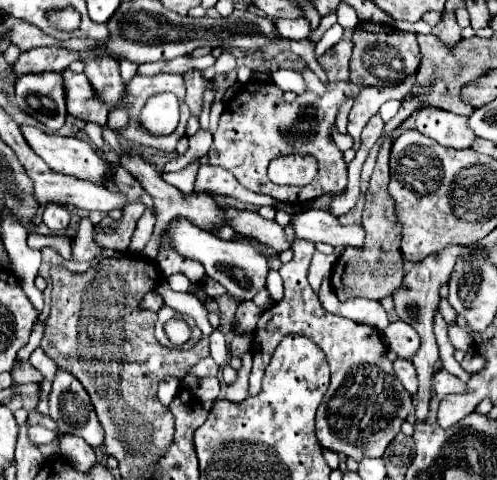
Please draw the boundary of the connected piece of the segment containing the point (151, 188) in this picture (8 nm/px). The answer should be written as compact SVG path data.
M135 152L123 154L123 156L121 156L121 166L123 166L127 172L131 172L131 174L141 182L141 186L153 196L153 200L155 200L157 224L154 226L154 232L150 241L141 252L143 258L147 258L147 260L151 261L156 258L160 249L160 235L167 227L167 224L169 224L169 220L173 220L173 216L185 216L185 218L193 220L193 224L197 224L197 226L201 226L201 228L205 228L205 230L211 230L211 228L217 228L217 226L223 226L223 224L225 224L225 222L221 220L219 208L215 206L215 200L213 200L209 194L183 196L179 188L167 184L167 182L161 178L161 174L155 170L155 166L153 166L151 162L147 162L147 160L143 160L139 154L135 154Z

